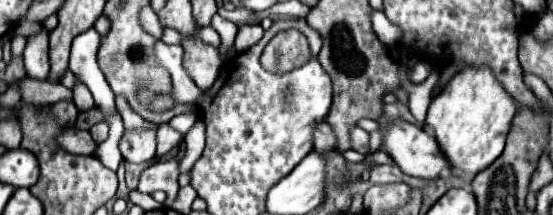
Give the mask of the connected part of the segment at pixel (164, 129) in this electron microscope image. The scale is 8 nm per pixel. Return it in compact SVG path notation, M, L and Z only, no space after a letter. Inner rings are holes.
M159 124L159 130L157 130L157 156L167 154L181 140L183 140L183 136L177 130L173 130L169 124Z

